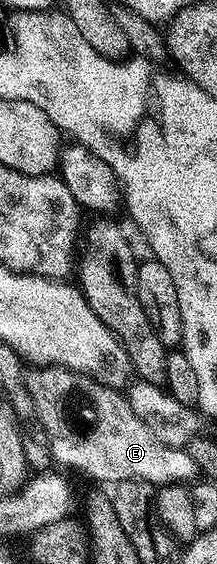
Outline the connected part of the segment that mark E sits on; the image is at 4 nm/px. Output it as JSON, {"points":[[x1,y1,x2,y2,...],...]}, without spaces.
{"points":[[35,366,26,371,25,377,35,417,56,467,67,472,76,470,95,482,137,480,156,488,174,482,187,484,196,477,193,456,187,449,166,446,135,415,120,391,60,366]]}

